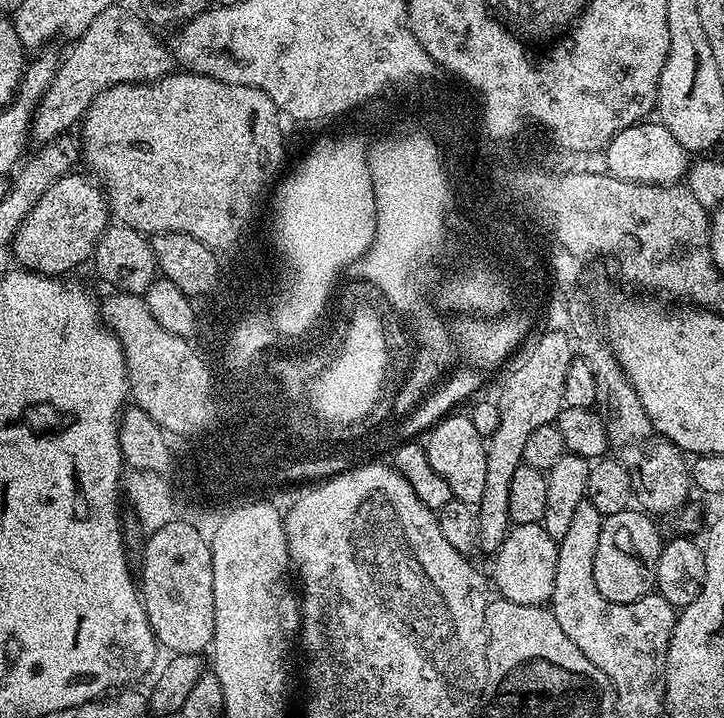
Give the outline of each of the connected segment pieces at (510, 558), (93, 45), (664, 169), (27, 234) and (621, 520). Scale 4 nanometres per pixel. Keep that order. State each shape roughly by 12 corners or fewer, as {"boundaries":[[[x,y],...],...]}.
{"boundaries":[[[543,523],[518,524],[494,553],[501,597],[552,599],[558,541]],[[115,2],[74,40],[32,114],[49,144],[119,84],[173,71],[171,47]],[[632,124],[603,153],[607,175],[683,181],[684,147],[664,124]],[[58,178],[12,240],[21,269],[63,277],[110,223],[104,189]],[[632,506],[604,517],[598,594],[629,604],[655,589],[662,532]]]}

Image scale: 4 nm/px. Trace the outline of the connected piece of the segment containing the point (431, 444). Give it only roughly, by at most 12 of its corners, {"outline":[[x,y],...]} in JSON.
{"outline":[[446,415],[423,441],[453,500],[479,506],[486,440],[471,415]]}

